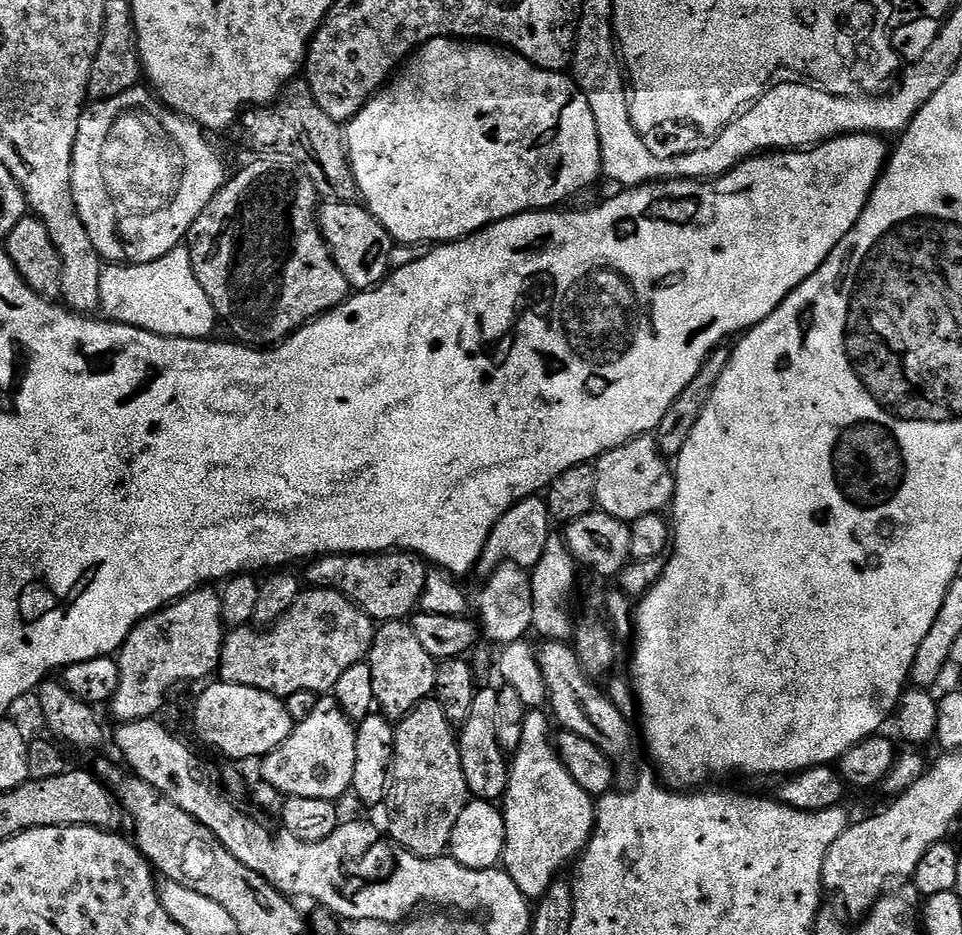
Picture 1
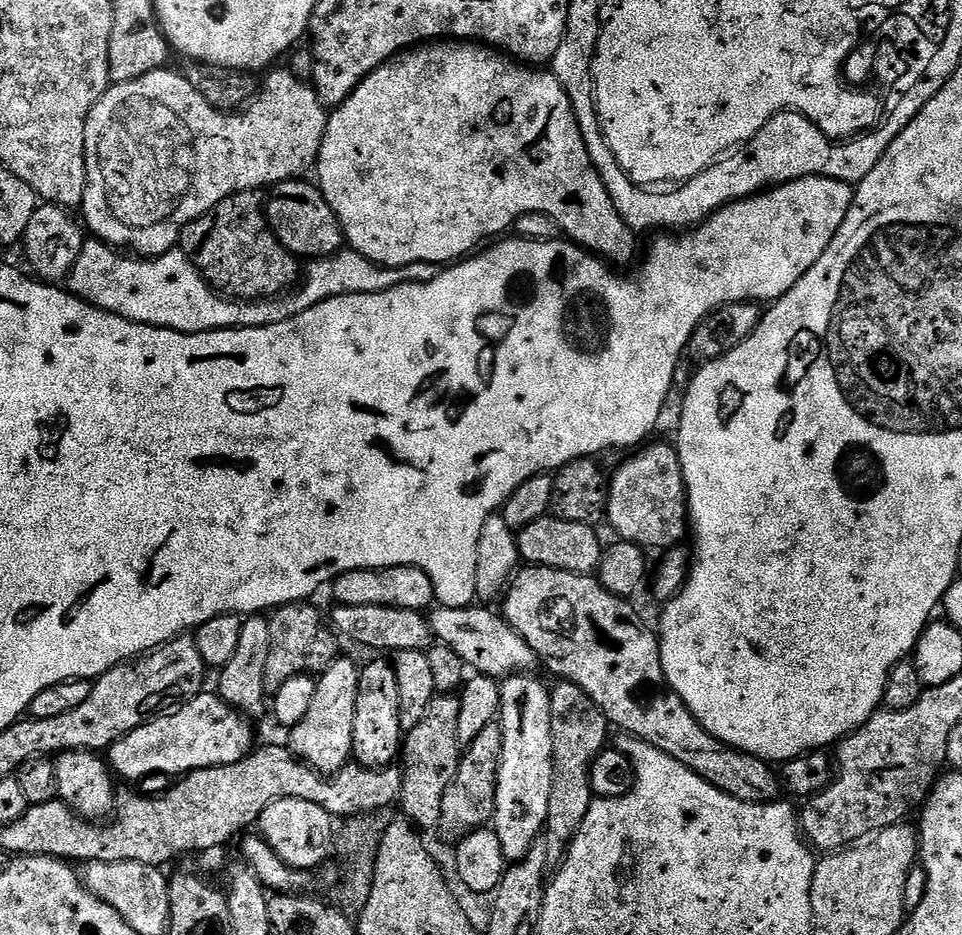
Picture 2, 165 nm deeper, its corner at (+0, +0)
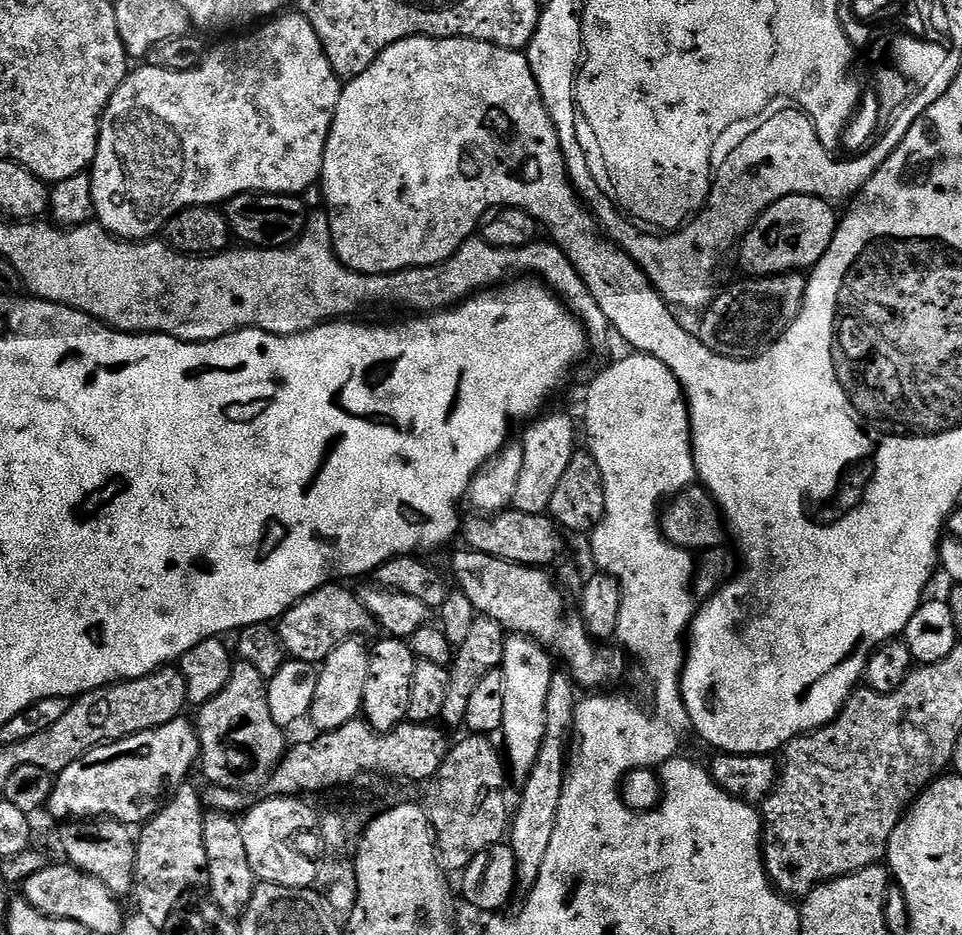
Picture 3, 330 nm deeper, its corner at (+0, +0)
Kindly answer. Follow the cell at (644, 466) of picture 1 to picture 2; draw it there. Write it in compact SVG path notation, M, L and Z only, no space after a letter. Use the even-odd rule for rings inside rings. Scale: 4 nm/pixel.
M649 443L647 446L641 447L639 450L633 451L632 456L629 460L624 460L616 468L616 473L613 471L611 473L608 482L608 515L606 517L607 523L610 525L612 523L612 528L617 533L615 534L619 539L630 542L631 544L636 544L642 549L653 550L652 548L657 548L657 550L663 550L665 548L673 548L676 544L685 543L686 537L684 535L689 535L690 532L690 513L688 511L688 488L684 485L684 471L682 470L682 462L680 461L680 453L676 451L675 447L671 443L668 444L652 444Z

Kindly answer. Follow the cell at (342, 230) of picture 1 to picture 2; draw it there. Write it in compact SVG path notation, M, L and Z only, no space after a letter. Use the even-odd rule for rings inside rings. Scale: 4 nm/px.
M304 178L284 180L267 193L268 226L275 232L281 246L297 258L332 256L345 247L344 231L319 187L315 183L307 184L306 181Z

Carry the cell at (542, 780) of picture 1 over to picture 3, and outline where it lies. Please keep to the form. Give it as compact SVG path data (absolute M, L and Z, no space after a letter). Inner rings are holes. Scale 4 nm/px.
M512 634L505 639L502 667L506 678L506 711L502 713L502 748L511 779L513 776L517 782L523 782L534 770L542 740L546 738L546 694L550 694L550 678L554 671L551 659L549 649L526 636Z

